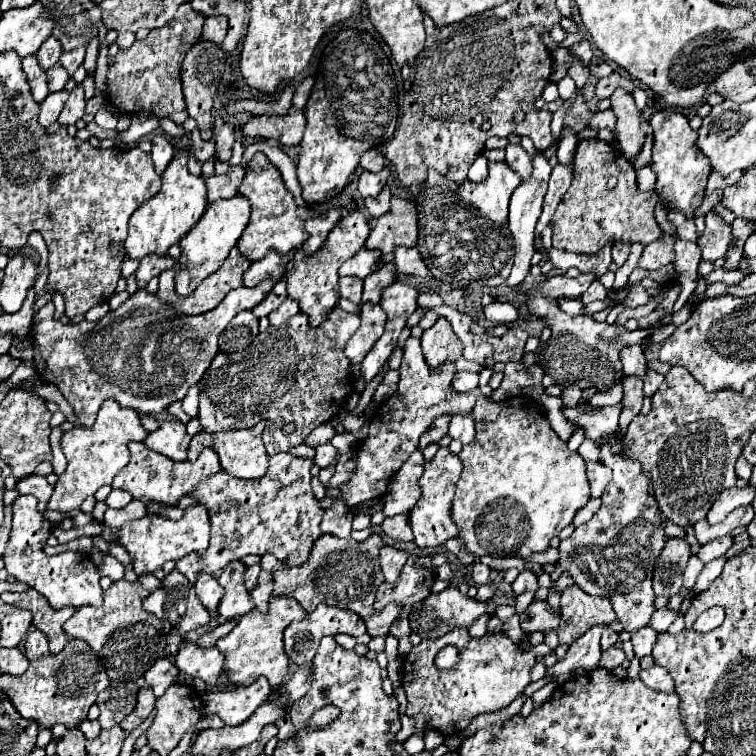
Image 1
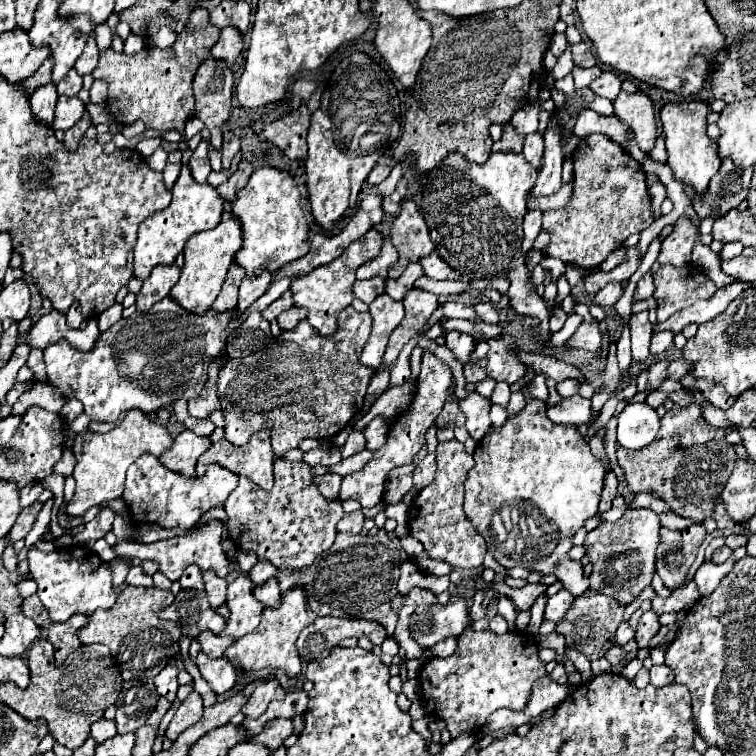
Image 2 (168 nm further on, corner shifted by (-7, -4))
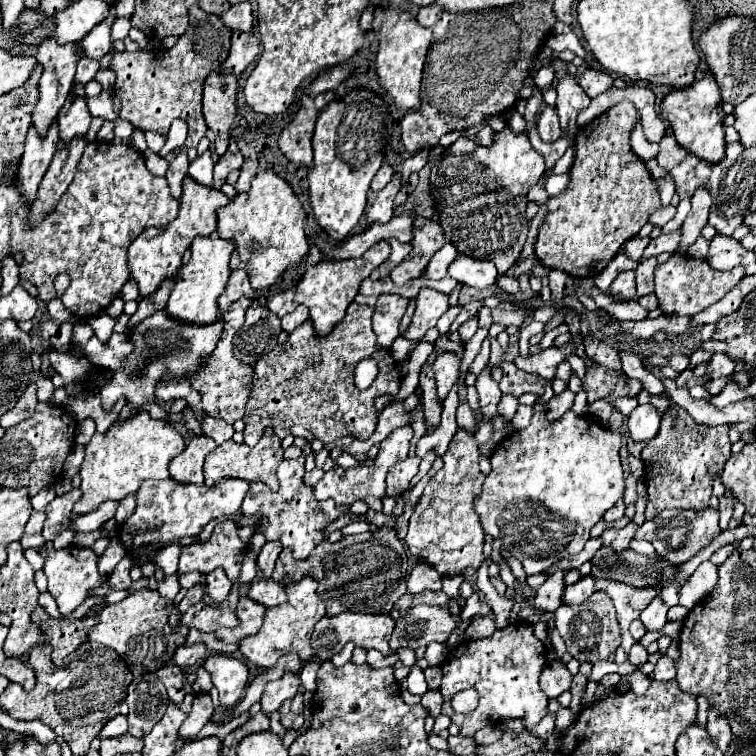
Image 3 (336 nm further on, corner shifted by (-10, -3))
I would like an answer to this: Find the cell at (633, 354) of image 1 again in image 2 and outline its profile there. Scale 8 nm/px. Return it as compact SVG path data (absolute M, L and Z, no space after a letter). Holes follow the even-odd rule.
M647 312L631 316L631 352L635 362L645 362L649 358L649 342L653 336L653 326L647 320Z

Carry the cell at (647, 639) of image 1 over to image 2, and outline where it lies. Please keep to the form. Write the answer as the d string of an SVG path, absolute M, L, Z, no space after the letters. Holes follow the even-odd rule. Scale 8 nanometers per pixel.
M645 612L639 620L639 626L637 626L637 632L635 632L635 642L639 648L649 648L651 640L657 636L661 624L659 624L659 618L655 612Z

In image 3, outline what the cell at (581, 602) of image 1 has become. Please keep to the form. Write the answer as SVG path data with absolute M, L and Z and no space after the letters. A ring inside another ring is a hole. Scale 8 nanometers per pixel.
M602 591L594 593L590 599L586 599L586 603L580 603L578 607L558 607L554 613L554 625L566 641L566 649L570 651L570 655L580 663L606 661L620 645L620 625L616 619L614 603Z

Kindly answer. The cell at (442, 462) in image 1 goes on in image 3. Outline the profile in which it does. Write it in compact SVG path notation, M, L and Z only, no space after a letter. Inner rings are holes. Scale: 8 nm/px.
M458 429L442 459L444 467L426 485L410 517L410 527L404 541L414 559L426 561L440 575L454 577L462 575L468 567L480 567L482 563L484 531L474 511L474 499L482 491L484 475L478 467L480 451L474 433Z

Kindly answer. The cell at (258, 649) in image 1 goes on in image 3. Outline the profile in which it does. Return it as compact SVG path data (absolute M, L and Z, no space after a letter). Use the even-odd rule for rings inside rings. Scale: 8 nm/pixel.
M306 575L298 583L286 585L286 593L288 593L286 603L282 603L278 607L270 607L266 611L262 629L256 635L240 641L240 653L244 655L244 659L258 665L260 669L272 667L278 661L278 657L288 651L296 651L300 655L300 659L304 659L304 661L308 661L314 655L314 651L310 647L310 635L314 631L314 625L326 615L326 605L316 593L316 581Z

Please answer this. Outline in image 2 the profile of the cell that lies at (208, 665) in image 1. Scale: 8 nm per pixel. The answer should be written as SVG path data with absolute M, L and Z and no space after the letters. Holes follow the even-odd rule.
M199 652L195 658L195 664L215 694L223 694L223 692L233 688L235 668L229 664L229 660L225 660L225 658L213 660L213 658L205 656L203 652Z

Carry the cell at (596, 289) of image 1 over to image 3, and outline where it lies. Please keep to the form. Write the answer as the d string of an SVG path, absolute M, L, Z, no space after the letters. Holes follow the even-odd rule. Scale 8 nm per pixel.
M622 271L614 279L610 293L616 299L636 299L636 275L634 275L634 271Z

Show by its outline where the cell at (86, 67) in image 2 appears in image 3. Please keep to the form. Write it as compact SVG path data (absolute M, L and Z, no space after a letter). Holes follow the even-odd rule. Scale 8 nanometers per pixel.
M112 7L108 19L106 19L102 25L94 27L94 29L90 31L90 35L86 35L86 37L82 39L80 45L86 49L86 57L90 57L90 59L102 59L102 57L108 53L108 49L112 47L110 27L112 27L114 19L116 19L116 11L114 11L114 7Z

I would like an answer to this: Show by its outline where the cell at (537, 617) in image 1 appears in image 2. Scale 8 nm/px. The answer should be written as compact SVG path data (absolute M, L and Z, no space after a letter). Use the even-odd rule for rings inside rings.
M561 590L561 592L557 592L555 596L551 596L549 602L547 602L543 620L551 620L551 622L563 620L563 616L567 614L567 608L571 606L573 598L575 598L575 596L571 596L567 590Z

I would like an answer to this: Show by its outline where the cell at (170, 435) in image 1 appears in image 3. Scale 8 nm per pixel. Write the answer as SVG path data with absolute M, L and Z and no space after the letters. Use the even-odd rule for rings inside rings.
M200 435L194 437L190 441L190 445L172 459L170 463L170 477L178 483L186 483L186 485L204 485L204 477L202 477L202 465L204 465L204 457L216 449L216 443L212 437L208 435Z

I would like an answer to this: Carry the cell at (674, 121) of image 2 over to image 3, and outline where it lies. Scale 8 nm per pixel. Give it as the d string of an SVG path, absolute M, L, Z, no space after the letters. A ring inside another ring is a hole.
M696 71L696 81L690 87L670 91L664 97L660 107L662 107L662 117L666 121L670 121L678 143L688 153L694 153L696 157L710 161L710 163L718 163L724 157L726 143L724 143L722 121L724 121L726 113L722 111L722 95L720 95L720 87L718 87L714 75Z

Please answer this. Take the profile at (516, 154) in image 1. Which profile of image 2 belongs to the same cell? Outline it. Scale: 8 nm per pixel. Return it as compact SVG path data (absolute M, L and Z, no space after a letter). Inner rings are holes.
M533 132L525 138L525 144L523 144L523 156L525 160L533 166L533 168L539 168L541 164L541 158L543 158L543 136Z

